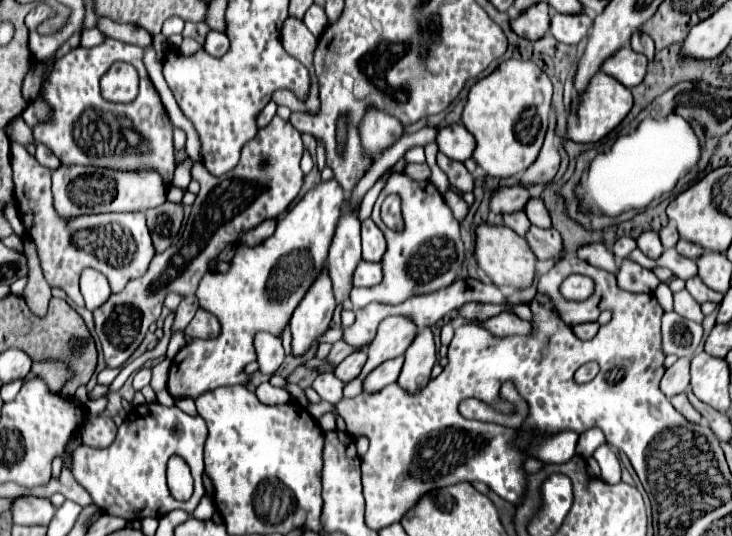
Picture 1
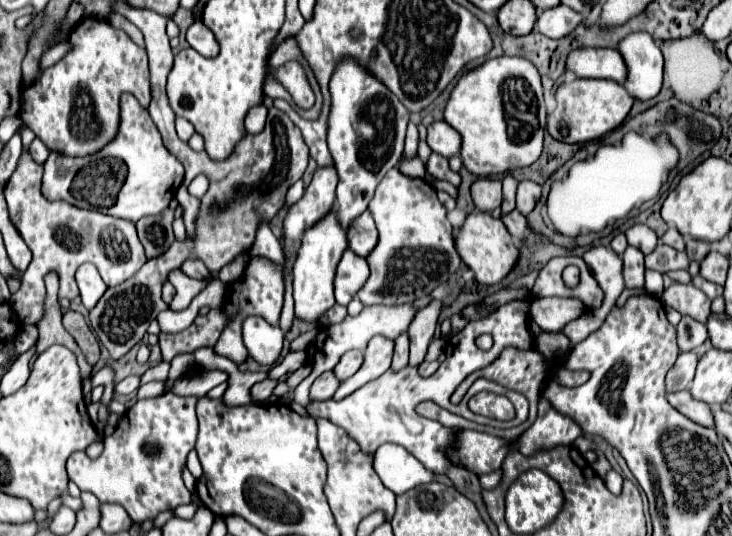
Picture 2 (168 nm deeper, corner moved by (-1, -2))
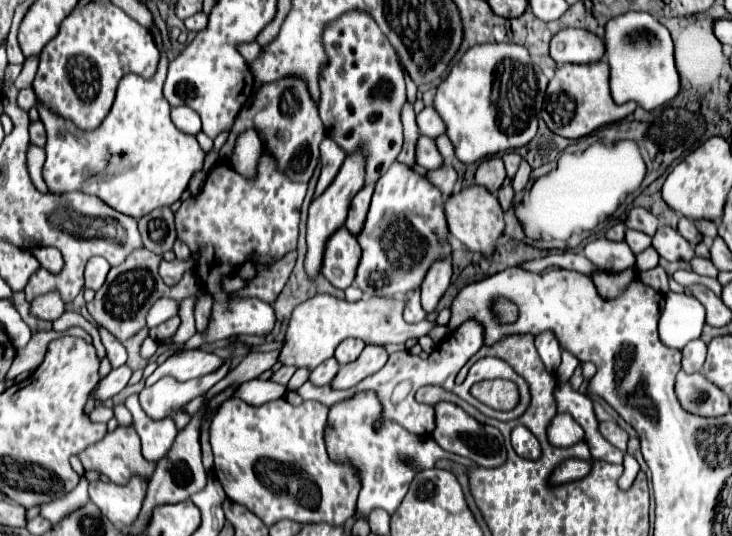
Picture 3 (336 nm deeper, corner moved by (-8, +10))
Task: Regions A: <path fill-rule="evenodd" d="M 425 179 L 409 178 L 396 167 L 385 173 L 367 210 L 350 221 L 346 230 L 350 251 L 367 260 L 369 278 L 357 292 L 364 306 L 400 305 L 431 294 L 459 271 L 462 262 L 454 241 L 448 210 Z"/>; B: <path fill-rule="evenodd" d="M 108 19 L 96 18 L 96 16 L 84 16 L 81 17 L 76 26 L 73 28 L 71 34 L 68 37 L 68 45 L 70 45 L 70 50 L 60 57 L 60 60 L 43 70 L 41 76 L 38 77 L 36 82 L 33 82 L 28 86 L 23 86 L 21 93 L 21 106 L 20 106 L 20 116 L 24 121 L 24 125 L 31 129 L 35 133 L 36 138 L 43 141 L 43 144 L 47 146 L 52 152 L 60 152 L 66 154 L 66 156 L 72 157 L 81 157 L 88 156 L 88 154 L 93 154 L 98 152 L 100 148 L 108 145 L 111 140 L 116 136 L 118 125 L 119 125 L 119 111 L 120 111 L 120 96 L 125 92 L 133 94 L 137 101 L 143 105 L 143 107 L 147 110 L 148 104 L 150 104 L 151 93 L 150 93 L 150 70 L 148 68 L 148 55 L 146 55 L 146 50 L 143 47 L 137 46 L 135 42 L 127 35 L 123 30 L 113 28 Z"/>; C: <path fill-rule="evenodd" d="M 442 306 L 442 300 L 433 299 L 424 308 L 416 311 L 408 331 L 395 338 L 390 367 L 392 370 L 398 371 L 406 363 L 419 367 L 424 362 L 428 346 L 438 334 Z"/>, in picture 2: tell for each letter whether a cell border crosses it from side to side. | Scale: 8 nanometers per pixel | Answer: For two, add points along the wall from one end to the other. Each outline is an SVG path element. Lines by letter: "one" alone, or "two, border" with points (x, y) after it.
A: two, border (368, 209), (377, 231), (377, 239), (366, 257)
B: one
C: two, border (408, 331), (409, 347), (408, 362)

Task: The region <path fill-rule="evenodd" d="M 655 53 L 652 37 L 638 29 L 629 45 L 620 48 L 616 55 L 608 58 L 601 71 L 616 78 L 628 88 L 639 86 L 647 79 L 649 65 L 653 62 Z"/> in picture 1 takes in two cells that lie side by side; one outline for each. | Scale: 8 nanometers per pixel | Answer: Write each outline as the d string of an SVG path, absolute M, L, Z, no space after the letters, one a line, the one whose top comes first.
M638 29L637 32L634 32L632 39L629 43L632 50L638 53L642 53L648 57L649 63L653 62L655 58L655 43L652 37L650 37L647 32L641 31Z
M626 45L620 48L616 55L608 58L601 71L616 78L624 86L632 88L647 79L649 65L647 56L635 52L631 46Z

